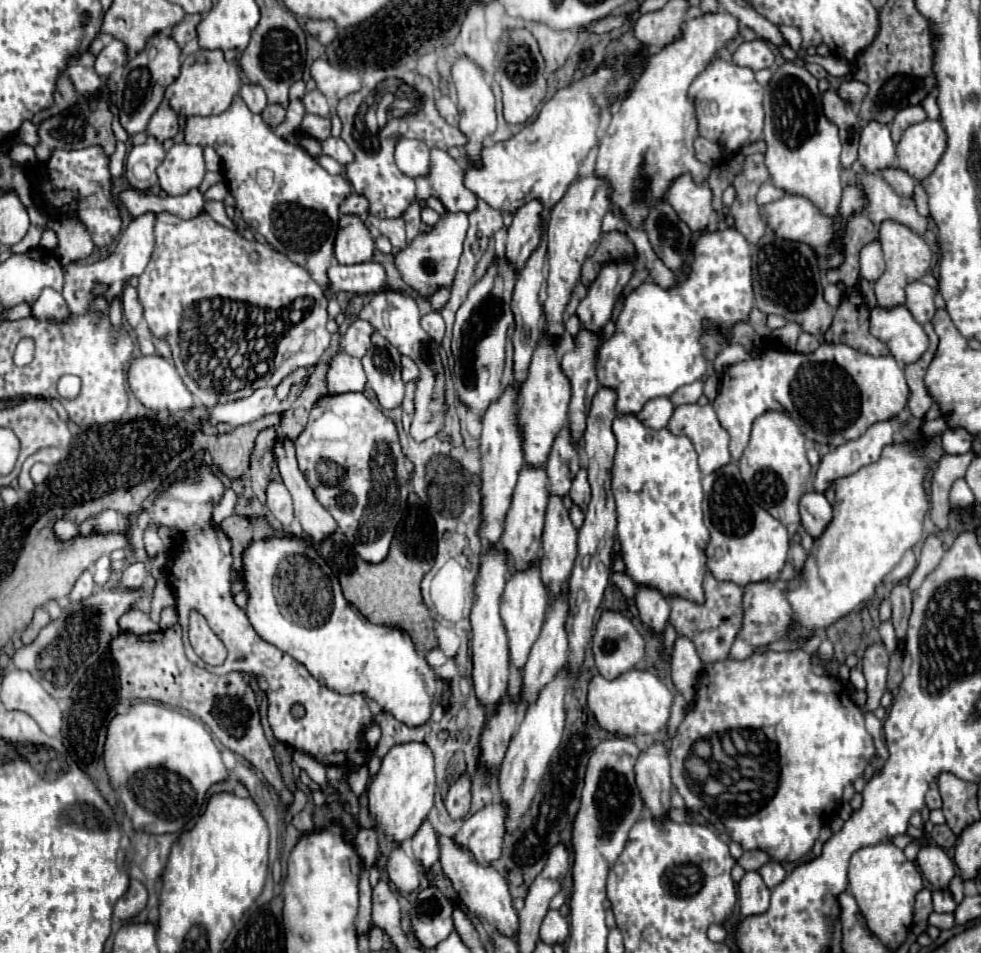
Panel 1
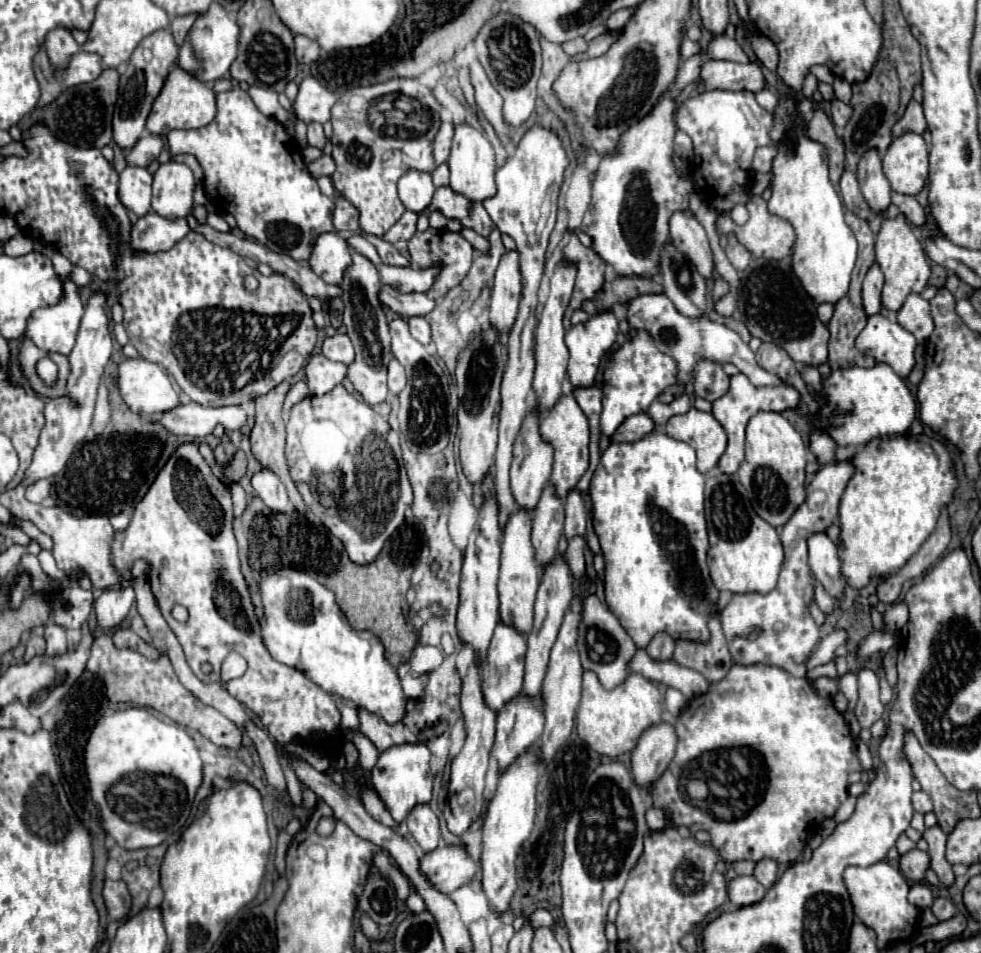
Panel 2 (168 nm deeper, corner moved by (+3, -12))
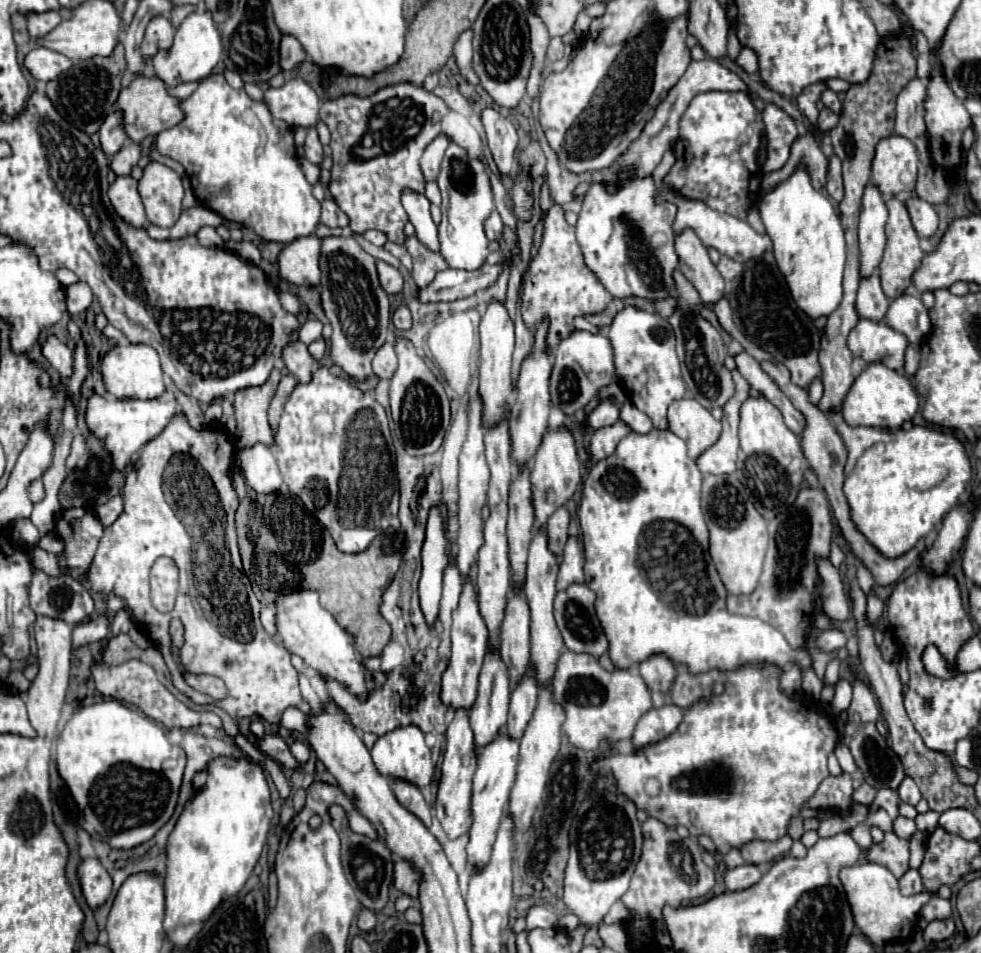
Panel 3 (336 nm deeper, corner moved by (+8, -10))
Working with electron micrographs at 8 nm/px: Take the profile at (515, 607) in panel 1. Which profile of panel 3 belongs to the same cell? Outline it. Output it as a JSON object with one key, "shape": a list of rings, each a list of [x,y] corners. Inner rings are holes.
{"shape":[[[488,650],[480,672],[478,698],[470,708],[470,728],[474,728],[474,744],[478,744],[478,748],[484,748],[486,744],[490,744],[490,740],[494,740],[494,736],[498,736],[498,732],[502,732],[502,728],[506,726],[508,704],[510,704],[510,680],[506,664],[500,660],[496,652]]]}

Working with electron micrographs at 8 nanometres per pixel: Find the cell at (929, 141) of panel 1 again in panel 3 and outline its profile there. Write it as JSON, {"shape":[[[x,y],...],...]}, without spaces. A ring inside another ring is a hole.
{"shape":[[[888,136],[876,144],[870,182],[882,196],[914,190],[918,172],[916,146],[904,136]]]}

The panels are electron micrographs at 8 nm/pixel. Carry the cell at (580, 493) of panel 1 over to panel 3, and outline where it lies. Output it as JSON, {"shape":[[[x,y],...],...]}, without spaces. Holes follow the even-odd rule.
{"shape":[[[566,506],[558,508],[548,520],[548,526],[546,526],[548,548],[550,548],[550,552],[554,552],[554,556],[560,556],[564,550],[564,544],[568,538],[568,522],[570,522],[570,514],[568,514]]]}

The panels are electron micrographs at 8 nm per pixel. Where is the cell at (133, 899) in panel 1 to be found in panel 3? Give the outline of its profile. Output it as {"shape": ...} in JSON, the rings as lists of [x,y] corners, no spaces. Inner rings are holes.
{"shape":[[[82,858],[78,866],[78,880],[90,908],[98,908],[110,896],[112,878],[96,858]]]}

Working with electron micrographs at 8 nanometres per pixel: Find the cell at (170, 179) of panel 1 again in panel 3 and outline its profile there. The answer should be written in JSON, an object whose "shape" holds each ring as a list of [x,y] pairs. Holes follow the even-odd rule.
{"shape":[[[150,162],[138,180],[138,194],[142,196],[146,218],[154,226],[168,228],[182,212],[182,180],[164,164]]]}

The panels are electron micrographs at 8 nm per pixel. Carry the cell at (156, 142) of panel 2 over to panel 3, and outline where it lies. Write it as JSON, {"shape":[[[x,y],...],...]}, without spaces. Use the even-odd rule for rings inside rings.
{"shape":[[[128,144],[126,148],[122,148],[120,152],[114,154],[110,168],[116,176],[128,176],[130,170],[138,164],[140,158],[140,146],[138,144]]]}

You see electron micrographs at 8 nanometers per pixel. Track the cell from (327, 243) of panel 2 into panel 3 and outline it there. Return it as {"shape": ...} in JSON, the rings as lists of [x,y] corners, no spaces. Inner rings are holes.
{"shape":[[[304,236],[286,244],[278,254],[280,276],[296,286],[318,286],[320,284],[320,238]]]}

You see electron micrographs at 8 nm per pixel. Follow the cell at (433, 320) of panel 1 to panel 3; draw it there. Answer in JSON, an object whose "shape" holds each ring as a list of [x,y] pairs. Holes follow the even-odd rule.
{"shape":[[[400,304],[394,314],[392,314],[392,324],[400,330],[408,330],[412,326],[412,316],[410,316],[410,310],[406,308],[406,304]]]}

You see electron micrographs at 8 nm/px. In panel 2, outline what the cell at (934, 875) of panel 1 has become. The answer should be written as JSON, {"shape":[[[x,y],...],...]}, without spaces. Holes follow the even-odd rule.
{"shape":[[[913,848],[913,850],[907,852],[905,856],[901,856],[899,868],[901,868],[903,876],[905,876],[911,884],[921,884],[921,882],[925,882],[925,872],[931,868],[929,854],[923,852],[923,850],[919,850],[919,848]]]}

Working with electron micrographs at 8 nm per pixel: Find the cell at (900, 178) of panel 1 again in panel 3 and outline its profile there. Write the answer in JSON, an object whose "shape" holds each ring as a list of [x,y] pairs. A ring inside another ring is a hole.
{"shape":[[[918,198],[906,200],[906,206],[908,206],[910,218],[912,218],[912,224],[914,224],[918,236],[920,238],[934,236],[934,232],[938,228],[938,214],[936,214],[934,206],[924,200],[918,200]]]}

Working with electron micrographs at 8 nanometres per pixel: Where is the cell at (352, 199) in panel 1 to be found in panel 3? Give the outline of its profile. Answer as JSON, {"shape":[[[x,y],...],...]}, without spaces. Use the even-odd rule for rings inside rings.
{"shape":[[[330,196],[322,202],[322,222],[328,228],[346,228],[348,226],[348,216],[338,208],[338,204]]]}

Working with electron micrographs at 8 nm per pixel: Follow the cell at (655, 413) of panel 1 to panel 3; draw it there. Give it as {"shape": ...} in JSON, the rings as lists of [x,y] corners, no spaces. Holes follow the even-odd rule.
{"shape":[[[618,420],[614,426],[610,428],[600,428],[594,430],[588,442],[588,452],[590,452],[590,462],[596,464],[598,460],[606,460],[606,456],[614,454],[614,448],[618,446],[618,442],[630,432],[630,428]]]}

